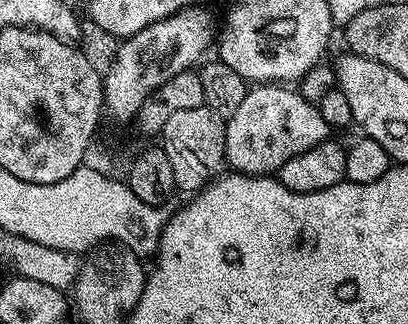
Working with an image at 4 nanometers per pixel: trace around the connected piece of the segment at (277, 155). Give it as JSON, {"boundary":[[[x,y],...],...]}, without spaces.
{"boundary":[[[258,84],[248,89],[237,112],[226,119],[225,162],[232,171],[274,175],[293,156],[309,152],[332,137],[333,127],[325,124],[318,105],[305,100],[298,89],[283,84]]]}

